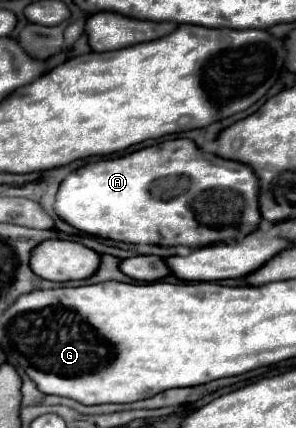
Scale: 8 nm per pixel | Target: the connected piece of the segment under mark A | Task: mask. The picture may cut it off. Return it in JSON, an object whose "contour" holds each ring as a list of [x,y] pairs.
{"contour":[[[169,139],[123,157],[85,163],[63,179],[53,209],[61,221],[95,237],[123,243],[187,247],[241,239],[257,227],[261,217],[257,209],[257,177],[253,169],[237,161],[221,159],[213,153],[203,153],[191,139]]]}

